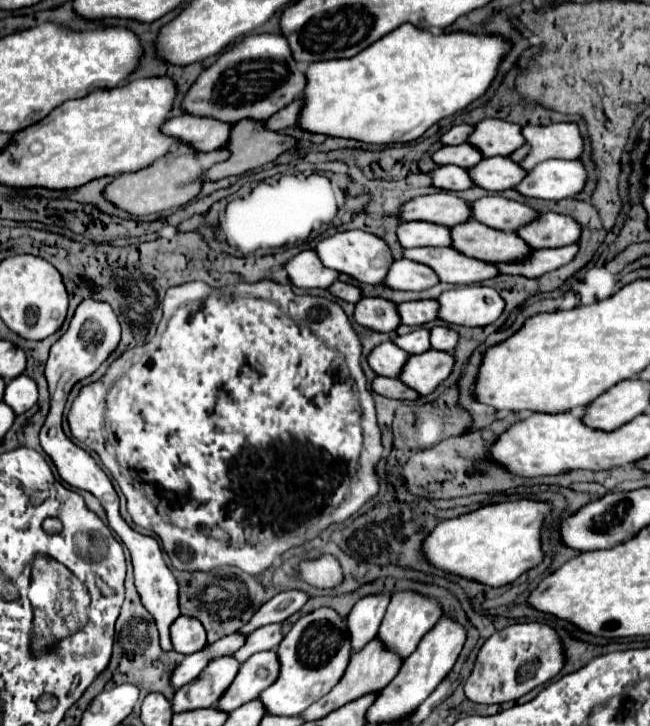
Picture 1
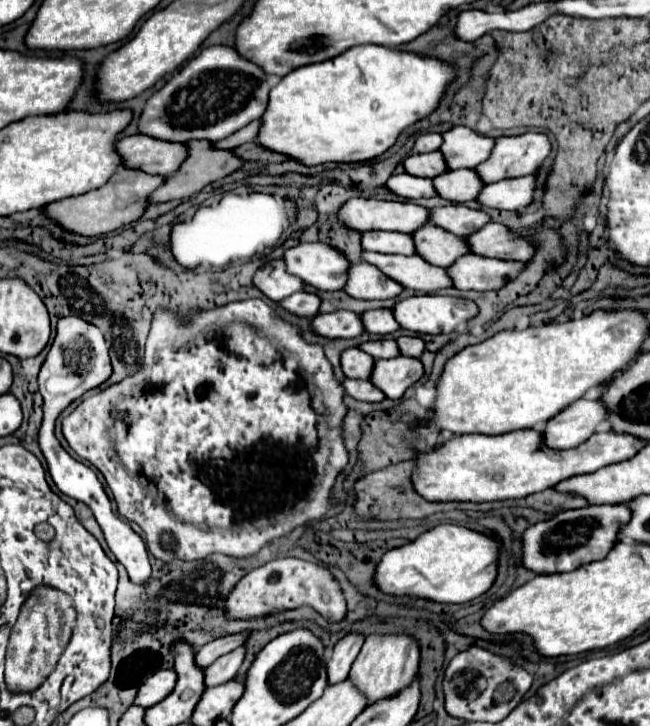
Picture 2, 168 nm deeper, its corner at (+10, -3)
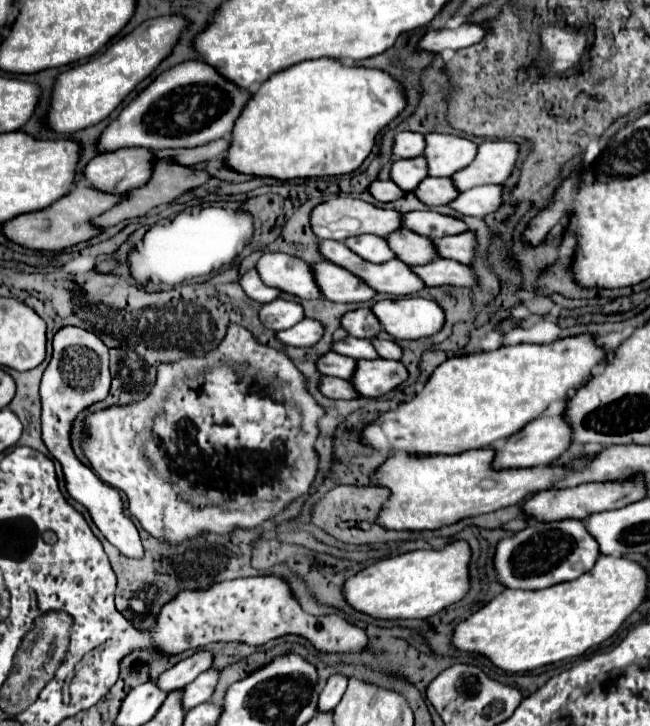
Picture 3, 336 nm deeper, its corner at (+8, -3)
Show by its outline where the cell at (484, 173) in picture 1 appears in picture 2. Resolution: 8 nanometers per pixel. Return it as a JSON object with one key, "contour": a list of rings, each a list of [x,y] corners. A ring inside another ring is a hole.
{"contour":[[[448,170],[446,174],[432,178],[432,182],[440,198],[456,204],[474,200],[484,186],[484,182],[474,170]]]}

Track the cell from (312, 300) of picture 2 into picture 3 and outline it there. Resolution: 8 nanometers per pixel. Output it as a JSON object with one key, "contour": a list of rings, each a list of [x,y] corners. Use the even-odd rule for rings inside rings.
{"contour":[[[278,298],[270,304],[264,304],[260,310],[260,320],[264,320],[264,326],[276,332],[292,328],[302,318],[304,318],[304,308],[294,300]]]}

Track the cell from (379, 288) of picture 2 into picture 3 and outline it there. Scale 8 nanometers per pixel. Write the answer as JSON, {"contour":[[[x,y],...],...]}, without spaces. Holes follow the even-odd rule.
{"contour":[[[320,262],[312,268],[316,268],[316,282],[322,296],[332,302],[366,302],[378,294],[362,278],[332,262]]]}

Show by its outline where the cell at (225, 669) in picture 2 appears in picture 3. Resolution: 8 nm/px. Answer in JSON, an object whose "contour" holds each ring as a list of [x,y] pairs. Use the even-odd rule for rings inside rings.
{"contour":[[[210,668],[206,672],[202,672],[194,682],[190,682],[186,688],[184,688],[184,710],[190,710],[202,702],[208,702],[214,694],[214,688],[218,684],[218,678],[220,678],[220,670],[216,668]]]}

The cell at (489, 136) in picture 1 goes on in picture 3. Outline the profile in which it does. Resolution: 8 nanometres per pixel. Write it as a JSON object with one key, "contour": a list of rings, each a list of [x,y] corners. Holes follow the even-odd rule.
{"contour":[[[432,132],[426,136],[424,156],[428,158],[428,176],[452,176],[456,170],[466,168],[476,158],[478,144],[454,136]]]}

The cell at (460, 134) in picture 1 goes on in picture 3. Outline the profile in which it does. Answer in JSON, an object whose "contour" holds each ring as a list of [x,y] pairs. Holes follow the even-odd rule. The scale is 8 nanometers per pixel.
{"contour":[[[398,132],[394,136],[394,154],[400,158],[416,158],[424,154],[426,140],[418,132]]]}

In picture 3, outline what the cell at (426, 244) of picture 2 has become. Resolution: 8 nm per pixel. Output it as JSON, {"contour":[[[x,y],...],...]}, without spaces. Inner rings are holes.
{"contour":[[[400,228],[388,236],[388,244],[396,250],[396,256],[408,266],[424,266],[438,258],[438,250],[432,238],[414,230]]]}

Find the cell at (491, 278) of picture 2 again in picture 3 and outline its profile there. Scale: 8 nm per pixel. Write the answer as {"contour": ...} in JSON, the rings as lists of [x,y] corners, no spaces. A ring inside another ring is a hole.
{"contour":[[[436,258],[436,262],[430,262],[428,266],[412,266],[420,278],[424,278],[426,286],[476,286],[478,276],[470,266],[464,266],[456,260],[448,258]]]}

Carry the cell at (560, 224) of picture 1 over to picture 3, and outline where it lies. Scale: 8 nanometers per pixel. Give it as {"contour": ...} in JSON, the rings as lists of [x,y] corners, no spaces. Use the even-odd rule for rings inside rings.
{"contour":[[[464,232],[464,234],[456,234],[456,236],[436,240],[438,256],[458,260],[462,264],[472,264],[474,262],[476,246],[478,246],[478,238],[476,238],[474,232]]]}

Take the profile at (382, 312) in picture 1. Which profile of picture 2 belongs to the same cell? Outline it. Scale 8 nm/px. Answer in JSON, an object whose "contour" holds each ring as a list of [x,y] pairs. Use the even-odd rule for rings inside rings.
{"contour":[[[340,310],[332,314],[316,314],[312,320],[312,332],[322,338],[356,338],[364,332],[358,314]]]}

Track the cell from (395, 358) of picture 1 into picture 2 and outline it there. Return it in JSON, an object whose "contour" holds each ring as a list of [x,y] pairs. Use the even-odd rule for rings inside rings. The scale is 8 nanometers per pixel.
{"contour":[[[350,348],[342,352],[340,358],[342,372],[346,378],[356,378],[356,380],[370,380],[370,372],[374,368],[374,358],[362,352],[360,348]]]}

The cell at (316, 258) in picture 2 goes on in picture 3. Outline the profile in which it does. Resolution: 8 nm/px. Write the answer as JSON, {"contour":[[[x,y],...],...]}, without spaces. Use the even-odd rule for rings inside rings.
{"contour":[[[284,252],[264,254],[258,260],[256,270],[260,272],[260,278],[264,284],[276,286],[282,292],[290,292],[304,300],[322,298],[320,286],[316,284],[314,270],[302,258],[296,258]]]}

